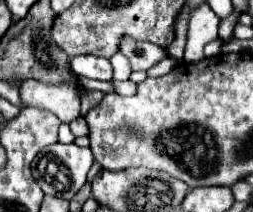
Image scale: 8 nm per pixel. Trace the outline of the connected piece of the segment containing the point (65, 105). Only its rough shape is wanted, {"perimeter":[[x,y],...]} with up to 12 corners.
{"perimeter":[[20,84],[24,106],[50,110],[64,124],[80,118],[70,84]]}

